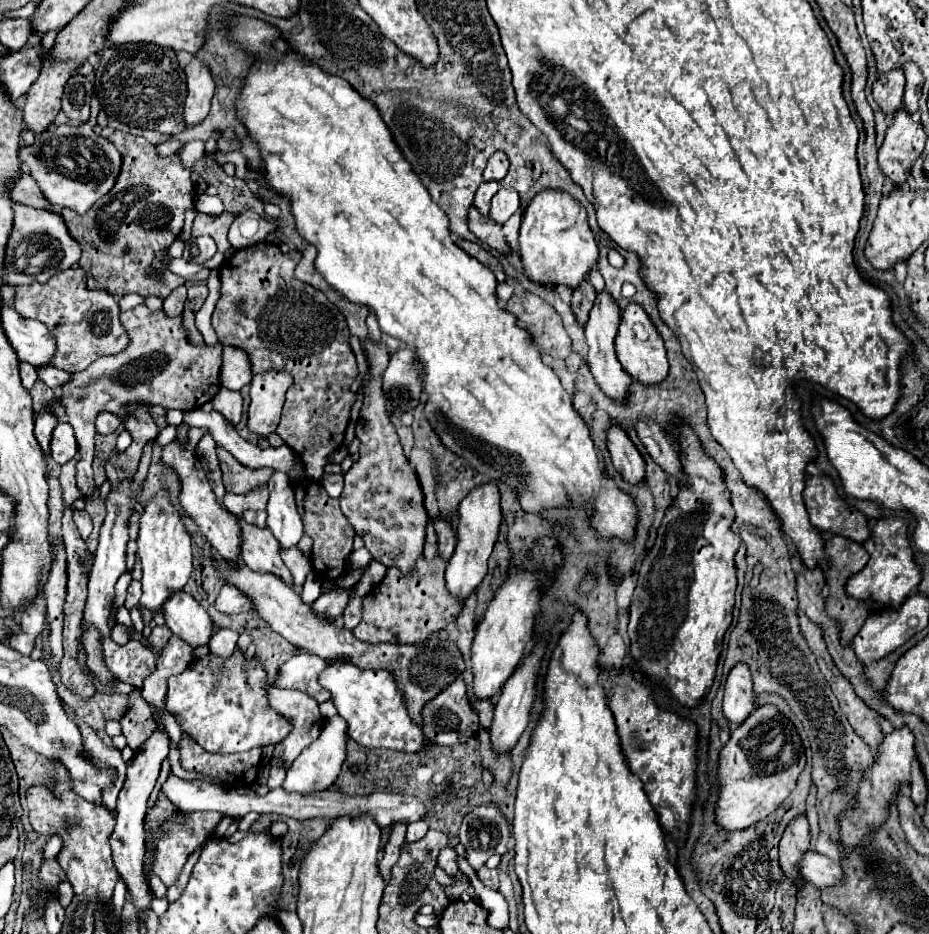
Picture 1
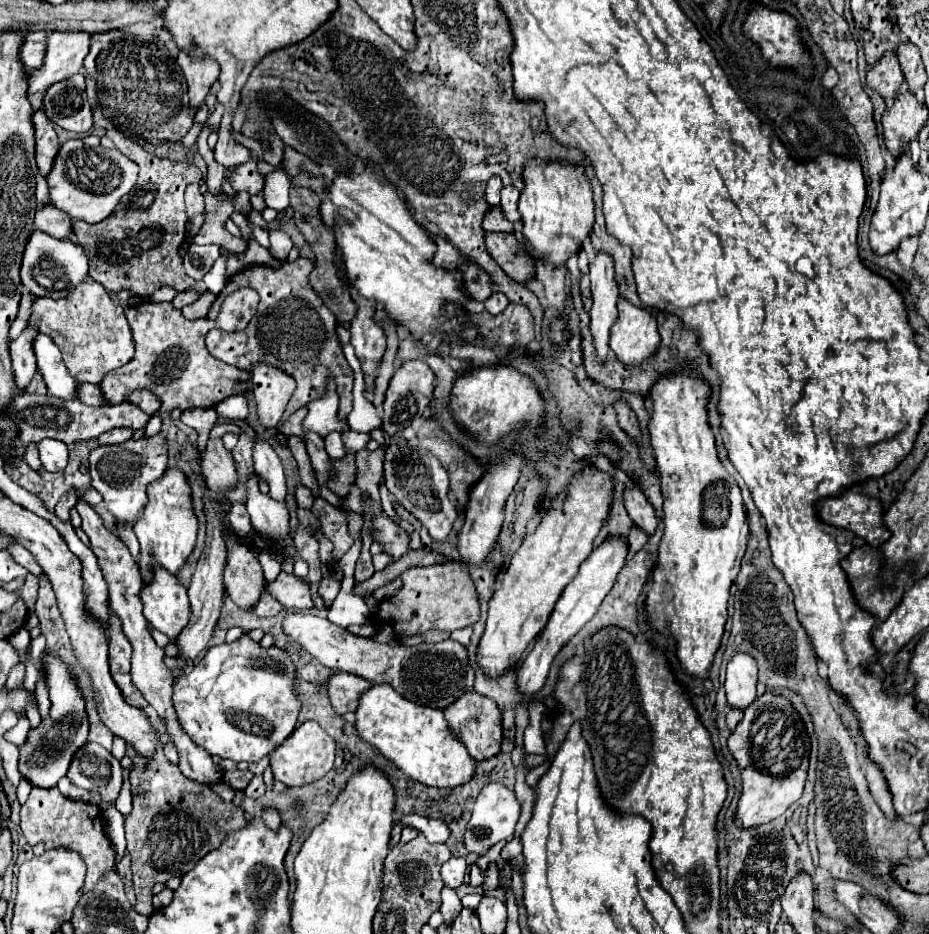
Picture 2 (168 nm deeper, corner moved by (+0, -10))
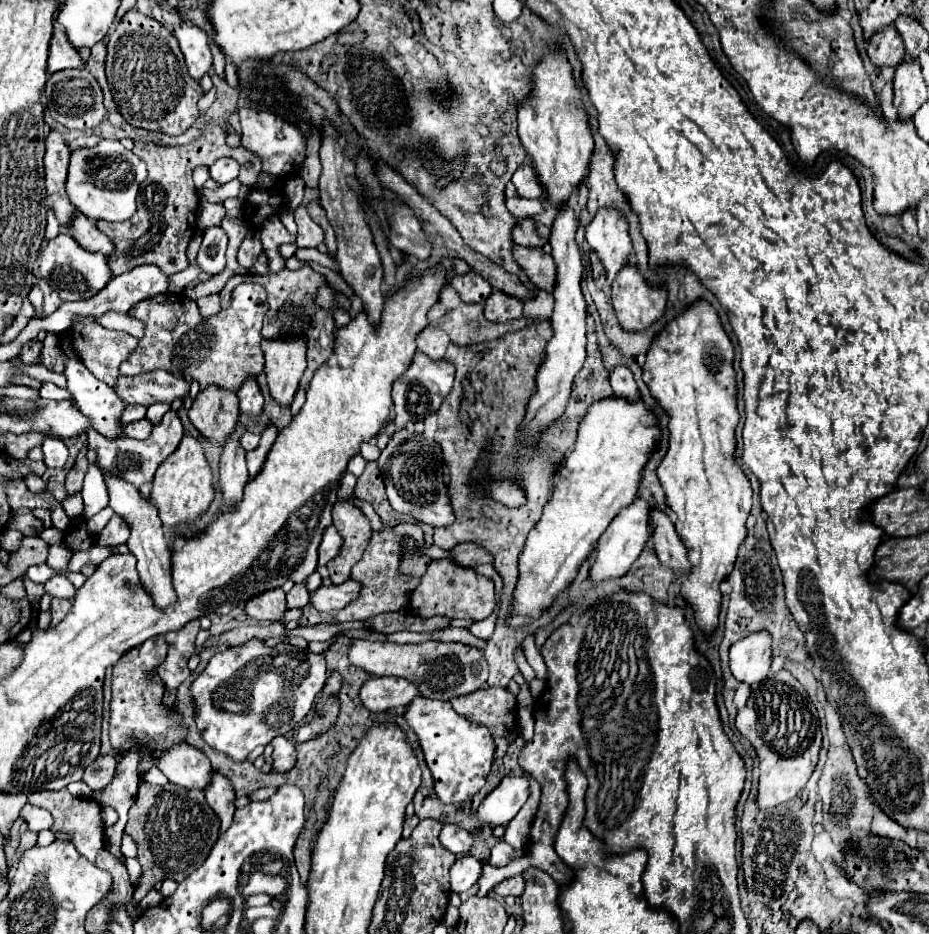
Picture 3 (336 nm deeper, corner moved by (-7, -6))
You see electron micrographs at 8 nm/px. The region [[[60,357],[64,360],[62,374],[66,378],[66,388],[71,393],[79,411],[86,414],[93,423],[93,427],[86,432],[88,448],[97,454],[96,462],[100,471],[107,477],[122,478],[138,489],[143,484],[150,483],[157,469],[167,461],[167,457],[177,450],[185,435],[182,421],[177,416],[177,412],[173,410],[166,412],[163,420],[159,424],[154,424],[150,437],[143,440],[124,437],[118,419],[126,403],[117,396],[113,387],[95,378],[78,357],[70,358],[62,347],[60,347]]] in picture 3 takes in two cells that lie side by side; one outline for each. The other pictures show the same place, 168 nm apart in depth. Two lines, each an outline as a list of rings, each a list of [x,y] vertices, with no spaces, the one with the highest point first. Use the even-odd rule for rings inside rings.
[[[60,347],[60,357],[64,360],[62,374],[66,378],[66,388],[71,393],[74,404],[79,408],[79,411],[86,414],[91,423],[93,423],[94,430],[102,433],[107,438],[124,437],[118,419],[126,403],[117,396],[113,387],[95,378],[78,357],[70,358],[62,347]]]
[[[169,410],[159,424],[154,424],[150,437],[136,440],[129,437],[107,438],[92,427],[87,434],[88,448],[95,451],[96,462],[100,471],[107,477],[122,478],[125,482],[141,488],[153,480],[155,472],[177,450],[185,430],[177,412]]]

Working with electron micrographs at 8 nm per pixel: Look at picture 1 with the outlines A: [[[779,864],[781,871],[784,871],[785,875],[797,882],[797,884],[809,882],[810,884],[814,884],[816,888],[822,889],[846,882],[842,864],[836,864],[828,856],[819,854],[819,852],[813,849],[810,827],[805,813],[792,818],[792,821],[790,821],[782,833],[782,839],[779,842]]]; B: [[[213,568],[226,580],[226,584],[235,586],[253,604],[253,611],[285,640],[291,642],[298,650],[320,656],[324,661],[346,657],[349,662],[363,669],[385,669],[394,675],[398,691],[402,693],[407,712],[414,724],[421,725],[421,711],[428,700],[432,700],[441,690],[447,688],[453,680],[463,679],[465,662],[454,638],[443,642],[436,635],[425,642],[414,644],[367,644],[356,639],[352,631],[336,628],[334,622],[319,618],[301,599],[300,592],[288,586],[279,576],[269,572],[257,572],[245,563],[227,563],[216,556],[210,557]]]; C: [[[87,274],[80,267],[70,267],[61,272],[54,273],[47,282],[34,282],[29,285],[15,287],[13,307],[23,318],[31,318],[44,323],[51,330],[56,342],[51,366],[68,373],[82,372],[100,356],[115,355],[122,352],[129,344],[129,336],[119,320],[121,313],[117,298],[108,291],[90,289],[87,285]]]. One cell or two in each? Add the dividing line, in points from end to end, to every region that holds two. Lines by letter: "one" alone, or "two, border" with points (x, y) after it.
A: two, border (812, 848), (809, 848), (801, 856), (797, 864), (796, 871), (803, 881)
B: one
C: one

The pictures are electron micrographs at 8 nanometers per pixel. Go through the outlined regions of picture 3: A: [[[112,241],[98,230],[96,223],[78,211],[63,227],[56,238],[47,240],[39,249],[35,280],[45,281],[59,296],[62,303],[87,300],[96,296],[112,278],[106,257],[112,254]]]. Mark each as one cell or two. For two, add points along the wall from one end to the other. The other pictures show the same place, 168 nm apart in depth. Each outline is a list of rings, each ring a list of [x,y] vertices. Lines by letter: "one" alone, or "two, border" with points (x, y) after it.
A: two, border (62, 230), (86, 249), (102, 253), (105, 257)

